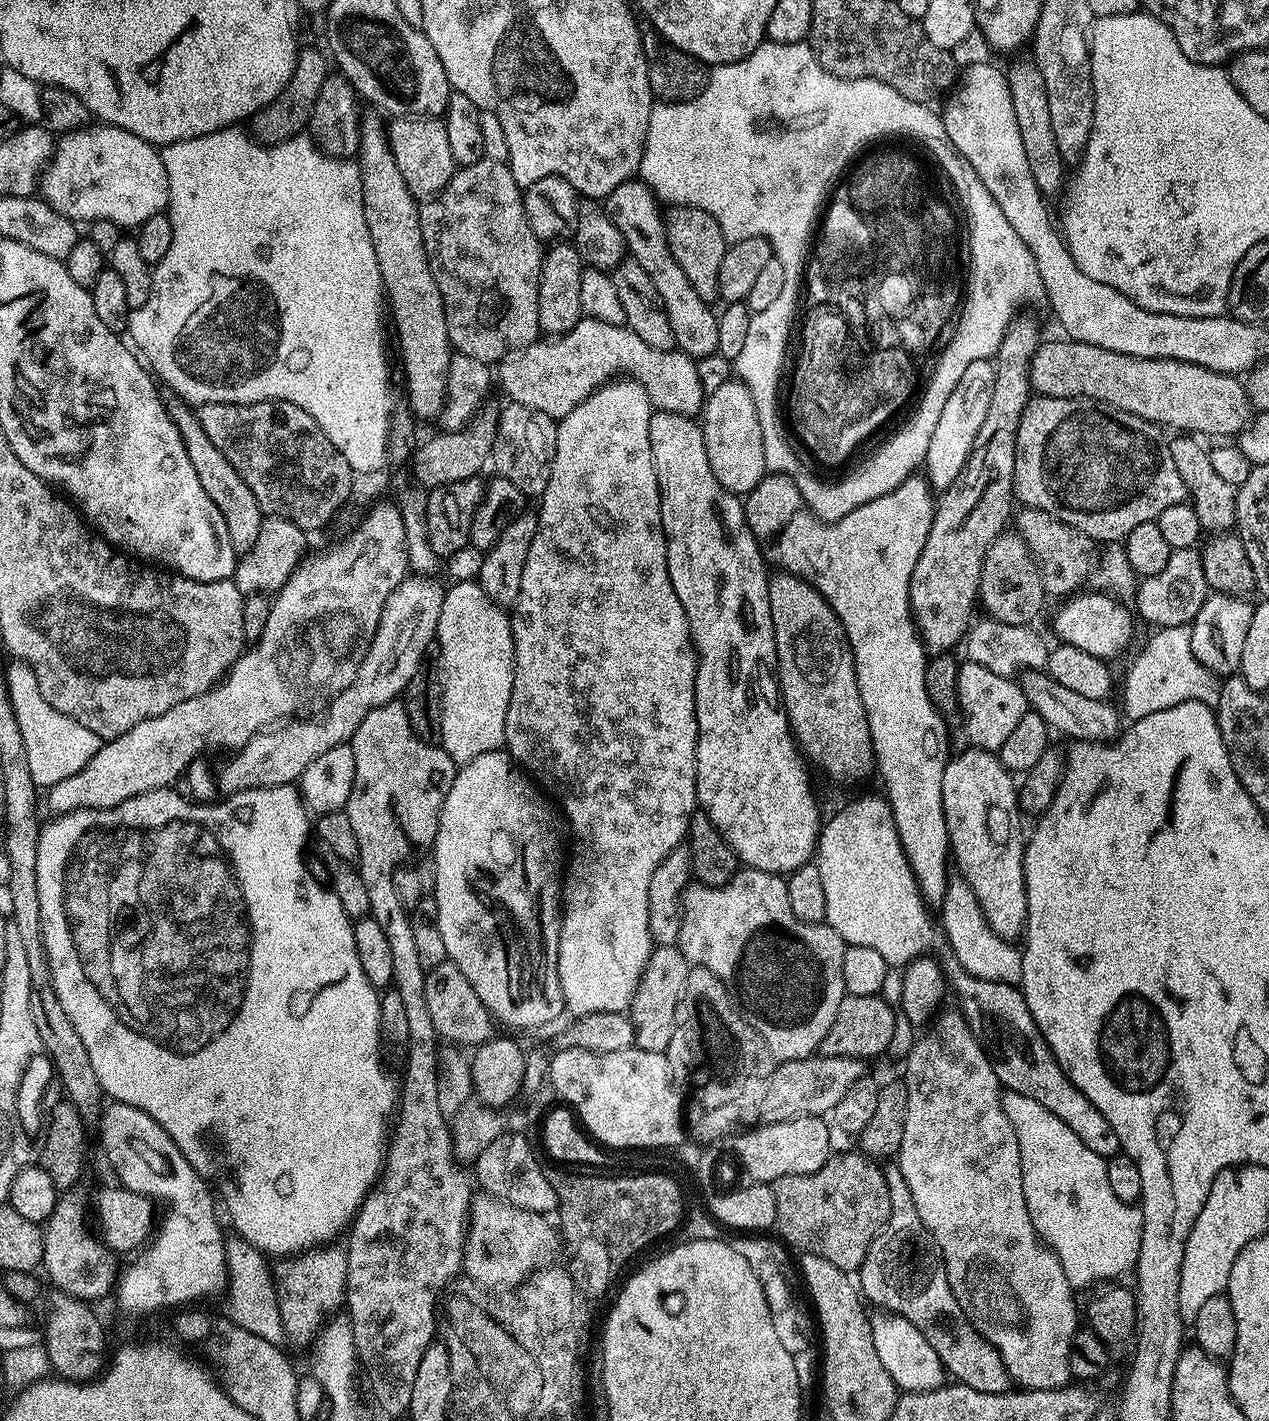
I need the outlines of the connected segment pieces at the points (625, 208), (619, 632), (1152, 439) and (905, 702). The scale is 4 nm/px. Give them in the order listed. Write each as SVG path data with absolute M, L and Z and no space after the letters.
M633 178L622 182L622 186L618 186L607 196L606 211L614 226L618 226L624 239L624 247L630 253L631 259L636 260L638 266L646 270L646 274L650 274L650 282L654 282L658 289L658 298L662 298L666 318L670 318L670 330L674 330L675 347L693 358L716 354L717 313L714 308L712 312L713 305L702 299L698 290L694 290L687 274L680 269L670 250L661 201L656 199L656 195L643 180Z
M613 378L613 379L611 379L611 380L609 380L609 381L608 381L608 382L607 382L607 383L604 383L604 384L603 384L603 385L601 385L601 386L600 386L600 387L599 387L599 388L598 388L598 389L596 389L596 391L595 391L595 392L592 392L592 393L591 393L591 394L589 394L589 396L588 396L588 397L586 397L586 399L585 399L585 400L584 400L584 401L583 401L583 402L581 402L581 404L580 404L580 405L578 405L578 406L575 406L575 407L574 407L574 410L572 410L572 411L570 411L570 414L566 414L566 416L565 416L565 417L564 417L564 418L563 418L563 419L561 419L561 420L560 420L560 421L559 421L559 423L557 423L557 426L556 426L556 449L555 449L555 450L554 450L554 458L553 458L553 459L552 459L552 462L551 462L551 465L552 465L552 469L551 469L551 470L550 470L550 482L549 482L549 483L548 483L548 485L547 485L547 486L546 486L546 490L545 490L545 491L544 491L544 494L543 494L543 496L541 496L541 497L539 497L539 500L538 500L538 504L540 504L540 508L539 508L539 507L538 507L538 515L537 515L537 518L536 518L536 533L535 533L535 534L534 534L534 542L530 542L530 554L526 554L526 567L525 567L525 569L523 569L523 570L522 570L522 590L521 590L521 591L520 591L520 596L519 596L519 597L518 597L518 598L517 598L517 599L516 599L516 603L515 603L515 605L514 605L514 607L513 607L513 608L512 608L512 609L511 609L511 612L510 612L510 619L511 619L511 621L512 621L512 637L513 637L513 638L514 638L514 686L513 686L513 687L512 687L512 693L511 693L511 694L510 694L510 706L509 706L509 707L508 707L508 709L507 709L507 710L506 710L506 730L505 730L505 731L504 731L504 743L505 743L505 745L506 745L506 751L507 751L507 753L508 753L508 755L509 755L509 756L511 756L511 757L512 757L512 759L513 759L513 760L515 760L515 761L516 761L516 763L517 763L517 765L519 765L519 767L520 767L520 768L521 768L521 769L523 769L523 771L524 771L524 772L525 772L525 773L528 773L528 774L531 774L531 775L532 775L532 776L533 776L533 777L534 777L534 780L535 780L535 783L536 783L536 784L537 784L537 785L540 785L540 786L543 786L543 787L544 787L544 788L545 788L545 789L547 789L547 788L546 788L546 787L548 787L548 788L549 788L549 790L550 790L550 791L552 791L552 792L553 792L553 794L554 794L554 795L556 795L556 796L557 796L557 798L558 798L558 799L560 799L560 804L561 804L561 805L560 805L560 804L559 804L559 807L560 807L560 808L561 808L561 809L562 809L562 812L563 812L563 808L562 808L562 807L564 807L564 812L565 812L565 814L566 814L566 815L568 815L568 824L569 824L569 826L570 826L570 827L572 827L572 832L573 832L573 834L574 834L574 835L576 835L576 837L574 837L574 838L573 838L573 840L570 840L570 852L571 852L571 848L572 848L572 857L570 857L570 858L569 858L569 860L568 860L568 857L567 857L567 860L566 860L566 871L565 871L565 872L564 872L564 873L563 873L563 876L562 876L562 915L561 915L561 917L560 917L560 941L559 941L559 942L558 942L558 982L559 982L559 983L560 983L560 989L561 989L561 990L562 990L562 998L563 998L563 999L564 999L564 1006L565 1006L565 1009L567 1009L567 1011L568 1011L568 1012L569 1012L569 1013L571 1013L571 1012L572 1012L572 1013L571 1013L571 1015L572 1015L572 1016L573 1016L573 1017L578 1017L578 1016L585 1016L585 1015L586 1015L586 1014L596 1014L596 1013L598 1013L598 1012L601 1012L601 1011L602 1011L602 1010L610 1010L610 1011L611 1011L611 1012L622 1012L622 1011L625 1011L625 1009L627 1009L627 1008L628 1008L628 1007L629 1007L629 1005L631 1005L631 1002L632 1002L632 995L633 995L633 994L634 994L634 990L635 990L635 989L636 989L636 987L637 987L637 986L638 986L638 982L639 982L639 981L640 981L640 979L641 979L641 978L642 978L642 970L643 970L643 969L644 969L644 967L645 967L645 966L646 966L646 962L647 962L647 961L648 961L648 959L649 959L649 958L650 958L650 954L651 954L651 953L652 953L652 949L653 949L653 947L654 947L654 941L653 941L653 938L652 938L652 935L651 935L651 934L650 934L650 922L649 922L649 921L648 921L648 899L649 899L649 898L650 898L650 874L654 874L654 870L658 870L658 862L662 862L662 858L666 858L666 854L670 854L670 850L674 850L674 849L675 849L675 848L678 848L678 847L681 847L681 844L682 844L682 841L683 841L683 840L684 840L684 839L685 839L685 837L687 837L687 835L688 835L688 823L689 823L689 822L690 822L690 818L691 818L691 817L692 817L692 813L693 813L693 812L695 812L695 811L697 811L697 808L698 808L698 805L697 805L697 803L696 803L696 739L697 739L697 738L698 738L698 737L700 737L700 731L699 731L699 730L698 730L698 722L697 722L697 721L696 721L696 661L697 661L697 659L698 659L698 657L697 657L697 654L696 654L696 649L695 649L695 648L693 648L693 647L692 647L692 642L691 642L691 639L690 639L690 637L689 637L689 634L688 634L688 623L687 623L687 622L686 622L686 614L685 614L685 613L684 613L684 611L683 611L683 610L682 610L682 602L678 602L678 594L674 594L674 586L673 586L673 585L672 585L672 583L671 583L671 582L670 582L670 574L669 574L669 573L668 573L668 539L667 539L667 538L666 538L666 534L665 534L665 533L664 533L664 527L663 527L663 526L662 526L662 510L661 510L661 509L660 509L660 487L659 487L659 486L658 486L658 478L657 478L657 477L656 477L656 471L655 471L655 470L654 470L654 458L653 458L653 457L652 457L652 451L651 451L651 450L650 450L650 418L651 418L651 417L652 417L652 414L653 414L653 411L654 411L654 407L653 407L653 404L652 404L652 402L651 402L651 400L650 400L650 398L649 398L649 397L648 397L648 396L647 396L647 394L646 394L646 390L644 390L644 389L643 389L643 387L642 387L642 386L641 386L641 385L640 385L640 384L639 384L639 383L638 383L638 381L636 381L636 380L634 380L634 379L631 379L631 378Z
M1033 395L1018 422L1012 487L1015 499L1021 505L1046 510L1046 514L1074 526L1091 540L1123 541L1134 526L1147 520L1156 521L1166 506L1185 503L1188 496L1188 487L1182 482L1182 474L1178 474L1178 466L1174 466L1163 434L1146 418L1097 400Z
M768 472L760 479L758 486L743 497L742 503L744 517L760 551L764 553L765 561L810 582L822 594L822 598L830 602L834 614L838 614L846 630L846 638L854 654L858 690L862 694L870 726L875 771L878 776L880 772L902 850L908 856L914 878L924 895L924 903L939 906L946 897L950 879L948 864L950 868L952 843L942 810L942 774L950 759L950 741L948 724L942 714L934 710L930 694L926 694L926 666L930 656L920 639L910 606L910 574L914 574L918 554L922 554L926 534L930 534L932 514L936 510L934 489L923 475L917 474L906 478L898 490L882 498L874 498L874 502L858 506L858 510L850 510L846 518L826 521L820 520L810 506L806 506L802 494L798 494L798 486L794 486L789 476Z

